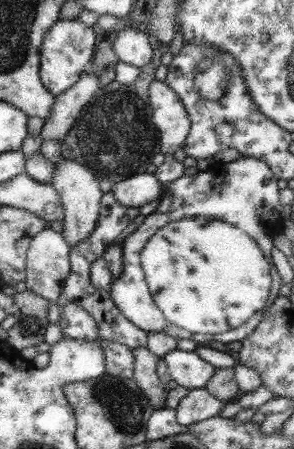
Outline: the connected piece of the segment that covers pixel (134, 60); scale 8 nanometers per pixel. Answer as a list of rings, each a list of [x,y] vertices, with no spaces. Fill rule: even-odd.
[[[126,27],[118,33],[113,48],[124,63],[143,68],[154,57],[155,44],[152,36],[141,29]]]

